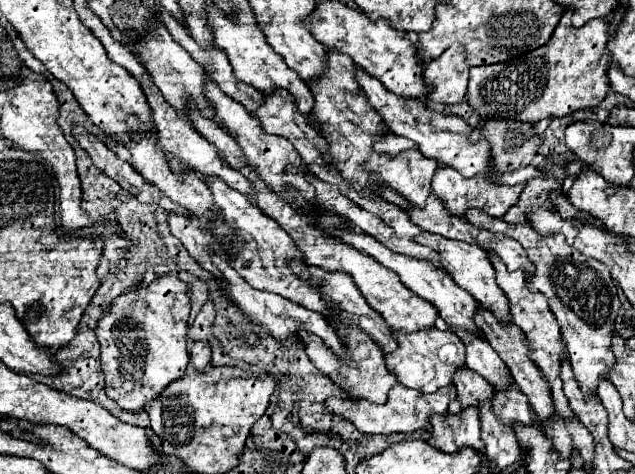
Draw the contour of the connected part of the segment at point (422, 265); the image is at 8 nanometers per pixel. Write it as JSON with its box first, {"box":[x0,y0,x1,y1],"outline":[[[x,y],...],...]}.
{"box":[334,231,482,337],"outline":[[[334,231],[334,235],[336,235],[338,239],[342,239],[344,243],[352,245],[354,249],[364,251],[366,255],[374,257],[374,259],[376,259],[378,263],[382,263],[384,267],[392,269],[392,271],[402,279],[402,283],[404,283],[410,291],[414,291],[418,297],[430,301],[430,303],[438,309],[440,317],[442,317],[450,327],[460,327],[460,329],[464,327],[466,331],[478,333],[478,337],[482,337],[482,333],[480,333],[480,329],[478,329],[478,325],[476,325],[476,321],[474,321],[474,317],[478,315],[480,305],[476,303],[476,299],[474,299],[468,291],[464,291],[462,287],[458,287],[458,285],[454,283],[454,279],[452,279],[446,271],[438,271],[438,269],[436,269],[434,265],[430,265],[428,261],[412,259],[412,257],[406,257],[406,255],[398,255],[398,253],[394,253],[392,249],[388,249],[386,245],[382,245],[380,241],[376,241],[374,237],[370,237],[370,235],[366,235],[366,233]]]}

